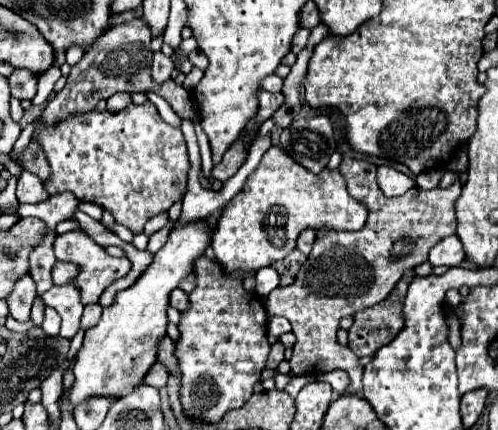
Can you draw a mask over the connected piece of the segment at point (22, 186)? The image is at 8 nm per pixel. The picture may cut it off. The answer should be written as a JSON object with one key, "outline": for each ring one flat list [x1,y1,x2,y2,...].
{"outline":[[23,171,19,181,17,181,17,199,21,203,41,203,45,201,49,195,43,189,43,183,39,177,35,177,29,171]]}

